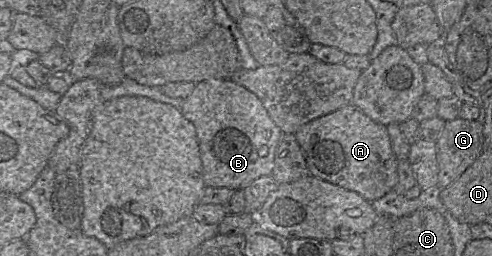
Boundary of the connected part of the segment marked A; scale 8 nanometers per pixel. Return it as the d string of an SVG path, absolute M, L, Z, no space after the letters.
M348 104L301 126L295 138L305 158L308 175L356 192L369 202L394 190L397 164L387 126L374 122L359 108Z

